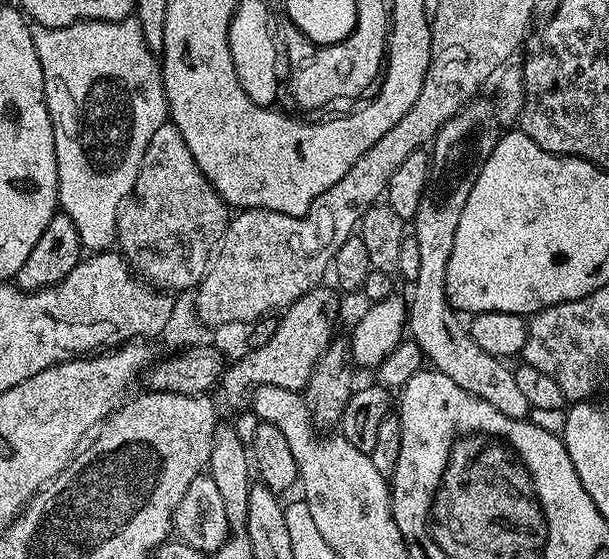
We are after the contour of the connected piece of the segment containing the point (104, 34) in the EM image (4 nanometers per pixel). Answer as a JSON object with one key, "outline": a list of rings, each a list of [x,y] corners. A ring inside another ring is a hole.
{"outline":[[[136,18],[124,20],[78,20],[66,28],[44,28],[41,24],[33,24],[33,41],[35,54],[39,54],[39,66],[43,66],[43,82],[45,83],[45,101],[49,107],[49,117],[53,123],[55,134],[55,158],[57,159],[57,198],[59,208],[64,215],[75,222],[75,230],[81,239],[82,249],[90,253],[104,252],[114,247],[117,238],[117,216],[121,205],[133,193],[135,178],[139,178],[139,166],[143,162],[143,154],[147,150],[147,142],[151,142],[151,134],[159,130],[169,120],[169,103],[165,97],[165,87],[161,81],[161,66],[158,57],[147,46],[143,38],[141,24]]]}

